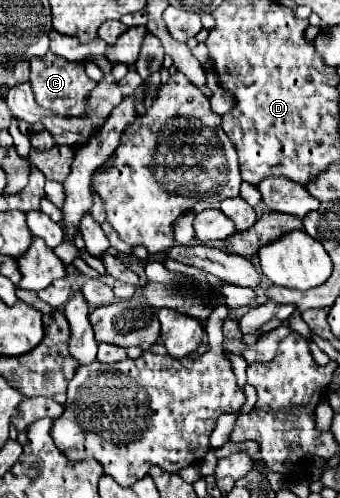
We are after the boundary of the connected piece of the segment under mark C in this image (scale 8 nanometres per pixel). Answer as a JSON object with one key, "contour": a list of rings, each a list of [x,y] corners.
{"contour":[[[48,52],[42,58],[30,60],[30,86],[42,108],[48,108],[60,116],[82,118],[86,112],[86,98],[96,82],[86,76],[82,62],[64,62],[64,58],[56,58],[56,54]]]}

